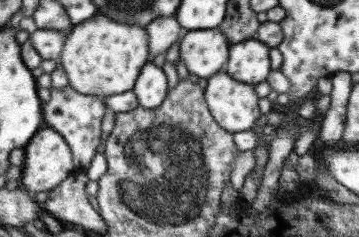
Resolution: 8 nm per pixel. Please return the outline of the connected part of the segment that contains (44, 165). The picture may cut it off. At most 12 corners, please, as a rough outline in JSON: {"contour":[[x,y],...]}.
{"contour":[[48,126],[24,146],[18,182],[53,189],[74,168],[66,142]]}

